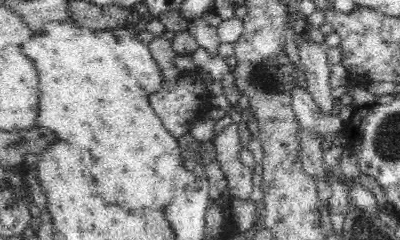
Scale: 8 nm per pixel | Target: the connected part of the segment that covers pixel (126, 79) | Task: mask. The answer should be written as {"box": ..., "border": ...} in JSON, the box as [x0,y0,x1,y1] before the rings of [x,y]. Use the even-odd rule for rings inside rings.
{"box":[24,21,192,216],"border":[[[48,21],[42,32],[34,33],[32,39],[24,43],[24,53],[36,61],[36,69],[40,73],[36,125],[50,129],[60,139],[92,153],[92,159],[96,161],[92,175],[100,195],[110,205],[124,207],[124,212],[130,215],[146,216],[150,212],[164,212],[173,203],[174,197],[188,187],[192,174],[184,168],[183,149],[177,137],[163,126],[150,105],[148,94],[119,59],[116,42],[112,30],[91,30],[74,22]]]}

